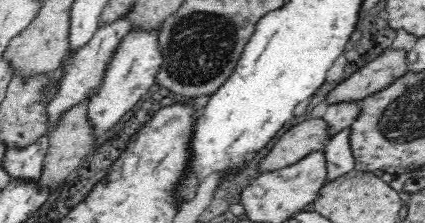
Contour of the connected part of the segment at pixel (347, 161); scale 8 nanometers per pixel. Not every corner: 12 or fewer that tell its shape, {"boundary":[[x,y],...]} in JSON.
{"boundary":[[349,127],[324,145],[324,184],[354,169]]}

